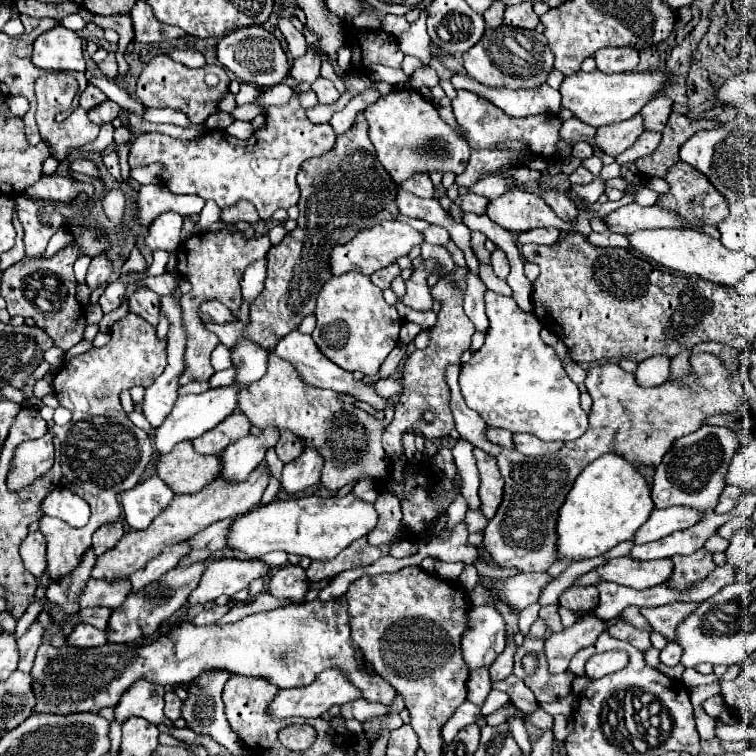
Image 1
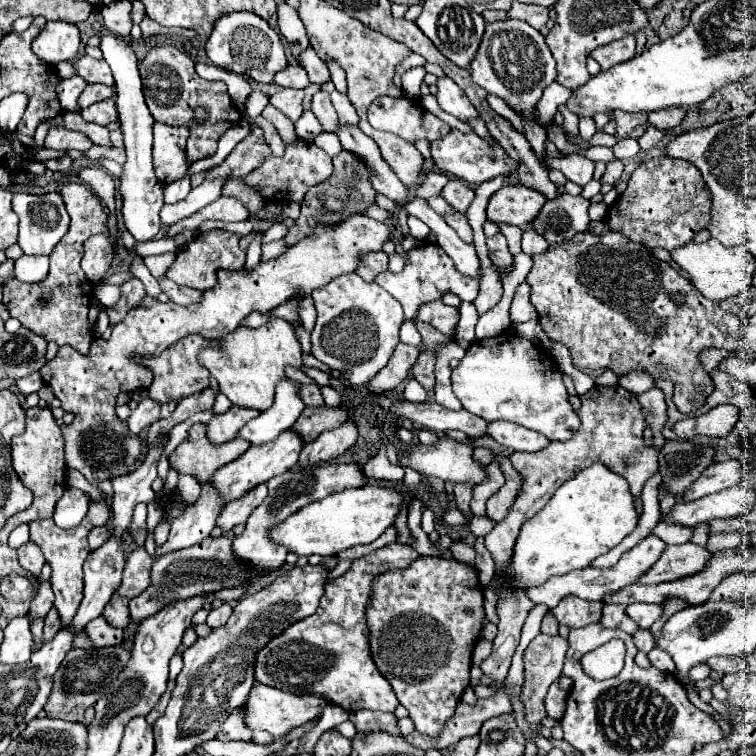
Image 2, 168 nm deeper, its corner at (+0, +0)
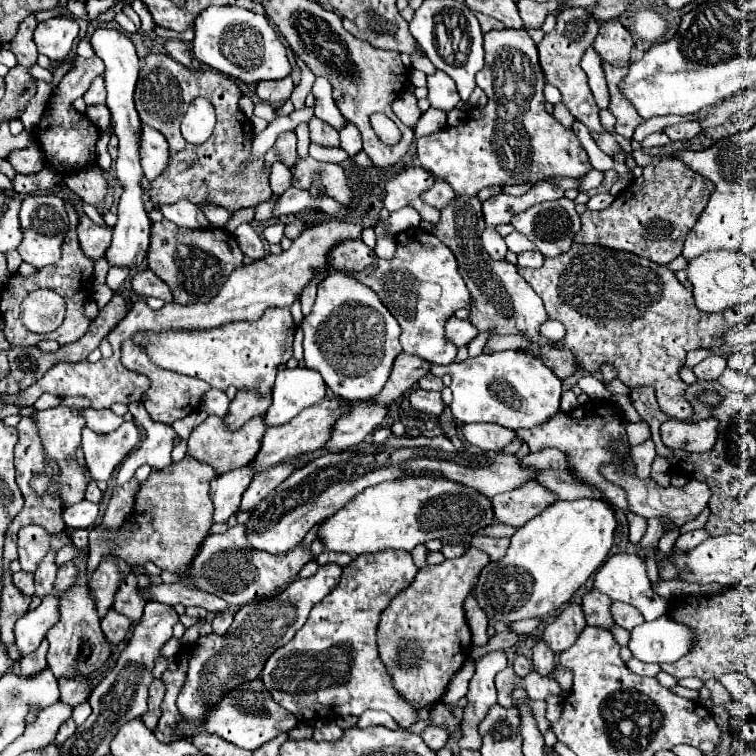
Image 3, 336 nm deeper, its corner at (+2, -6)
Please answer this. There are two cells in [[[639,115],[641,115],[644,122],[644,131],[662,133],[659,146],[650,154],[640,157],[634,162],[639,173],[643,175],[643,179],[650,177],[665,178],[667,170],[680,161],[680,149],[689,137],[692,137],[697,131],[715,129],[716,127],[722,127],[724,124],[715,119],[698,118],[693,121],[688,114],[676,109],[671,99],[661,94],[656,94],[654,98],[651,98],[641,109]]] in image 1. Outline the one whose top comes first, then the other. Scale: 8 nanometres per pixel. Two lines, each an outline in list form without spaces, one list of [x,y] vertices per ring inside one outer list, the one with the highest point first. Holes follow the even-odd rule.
[[[656,94],[654,98],[651,98],[646,103],[639,113],[644,122],[644,131],[662,133],[665,126],[667,126],[669,116],[674,107],[671,99],[664,97],[664,95]]]
[[[672,108],[667,126],[662,132],[659,146],[648,155],[634,162],[643,179],[650,177],[665,178],[667,170],[680,161],[680,149],[683,143],[697,131],[722,127],[724,123],[715,119],[698,118],[693,121],[688,114]]]

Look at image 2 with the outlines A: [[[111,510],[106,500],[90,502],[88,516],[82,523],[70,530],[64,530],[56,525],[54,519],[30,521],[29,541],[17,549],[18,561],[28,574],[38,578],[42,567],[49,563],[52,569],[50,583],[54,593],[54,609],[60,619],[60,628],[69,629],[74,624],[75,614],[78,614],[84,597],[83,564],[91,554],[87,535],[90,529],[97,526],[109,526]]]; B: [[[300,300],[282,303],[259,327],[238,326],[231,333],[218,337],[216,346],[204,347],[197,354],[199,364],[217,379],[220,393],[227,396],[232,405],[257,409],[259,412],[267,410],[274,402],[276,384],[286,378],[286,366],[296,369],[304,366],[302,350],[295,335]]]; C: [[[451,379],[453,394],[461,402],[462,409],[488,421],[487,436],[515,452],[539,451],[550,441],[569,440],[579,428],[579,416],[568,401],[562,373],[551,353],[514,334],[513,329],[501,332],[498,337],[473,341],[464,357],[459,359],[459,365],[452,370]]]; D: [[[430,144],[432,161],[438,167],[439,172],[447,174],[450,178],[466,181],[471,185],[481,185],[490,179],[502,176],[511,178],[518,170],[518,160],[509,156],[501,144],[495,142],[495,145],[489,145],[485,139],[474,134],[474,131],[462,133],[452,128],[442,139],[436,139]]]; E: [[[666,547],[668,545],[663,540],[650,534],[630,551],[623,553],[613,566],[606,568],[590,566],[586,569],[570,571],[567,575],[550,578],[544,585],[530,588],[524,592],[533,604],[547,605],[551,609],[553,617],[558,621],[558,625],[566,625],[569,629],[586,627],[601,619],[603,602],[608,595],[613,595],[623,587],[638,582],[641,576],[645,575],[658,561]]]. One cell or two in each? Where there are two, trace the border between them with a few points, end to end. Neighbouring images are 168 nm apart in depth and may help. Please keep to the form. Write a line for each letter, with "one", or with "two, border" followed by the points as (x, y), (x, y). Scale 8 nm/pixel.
A: two, border (29, 541), (39, 548), (46, 562)
B: two, border (271, 313), (285, 318), (294, 327)
C: two, border (488, 422), (499, 419), (511, 420), (526, 428), (544, 434), (550, 440)
D: one
E: two, border (602, 602), (583, 599), (574, 594), (567, 594), (551, 610)

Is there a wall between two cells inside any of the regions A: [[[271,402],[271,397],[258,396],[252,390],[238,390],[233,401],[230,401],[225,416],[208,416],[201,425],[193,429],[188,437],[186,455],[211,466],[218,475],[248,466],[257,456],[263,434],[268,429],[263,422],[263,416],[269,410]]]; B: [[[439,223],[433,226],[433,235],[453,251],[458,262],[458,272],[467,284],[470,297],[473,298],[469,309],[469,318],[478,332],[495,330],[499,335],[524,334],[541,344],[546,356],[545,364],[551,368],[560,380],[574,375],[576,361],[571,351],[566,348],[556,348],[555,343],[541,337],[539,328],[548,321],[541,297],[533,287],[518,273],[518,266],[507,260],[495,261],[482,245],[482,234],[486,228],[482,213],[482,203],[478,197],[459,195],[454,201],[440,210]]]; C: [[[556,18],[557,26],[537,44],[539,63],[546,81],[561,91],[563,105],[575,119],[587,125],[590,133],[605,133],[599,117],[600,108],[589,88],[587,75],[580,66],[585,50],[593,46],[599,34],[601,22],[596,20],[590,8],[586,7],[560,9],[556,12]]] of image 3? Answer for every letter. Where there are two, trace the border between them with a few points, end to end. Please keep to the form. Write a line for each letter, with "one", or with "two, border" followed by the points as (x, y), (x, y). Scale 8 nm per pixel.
A: two, border (262, 416), (254, 416), (236, 429), (229, 429), (223, 423), (222, 417)
B: one
C: one

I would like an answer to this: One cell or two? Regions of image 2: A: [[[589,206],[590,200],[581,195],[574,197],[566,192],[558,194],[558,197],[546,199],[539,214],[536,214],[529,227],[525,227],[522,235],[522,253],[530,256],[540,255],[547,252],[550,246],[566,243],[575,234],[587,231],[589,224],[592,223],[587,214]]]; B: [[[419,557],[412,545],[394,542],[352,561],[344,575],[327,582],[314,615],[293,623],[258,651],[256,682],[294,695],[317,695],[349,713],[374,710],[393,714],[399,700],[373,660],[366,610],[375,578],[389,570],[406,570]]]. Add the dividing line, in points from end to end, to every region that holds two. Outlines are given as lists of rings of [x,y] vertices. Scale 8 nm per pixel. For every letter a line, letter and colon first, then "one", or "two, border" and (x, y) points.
A: two, border (528, 227), (536, 230), (550, 245)
B: one

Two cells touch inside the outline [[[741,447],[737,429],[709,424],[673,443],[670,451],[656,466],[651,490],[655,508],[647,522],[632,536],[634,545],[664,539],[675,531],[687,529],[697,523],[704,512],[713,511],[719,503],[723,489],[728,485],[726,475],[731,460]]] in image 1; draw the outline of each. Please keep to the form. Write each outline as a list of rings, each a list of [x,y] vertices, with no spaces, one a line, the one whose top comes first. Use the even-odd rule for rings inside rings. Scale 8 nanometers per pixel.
[[[709,424],[679,438],[656,466],[651,490],[655,508],[683,506],[701,512],[713,511],[728,485],[726,475],[731,460],[741,447],[737,429]]]
[[[673,506],[665,509],[654,508],[649,519],[643,523],[632,536],[635,546],[664,539],[680,529],[687,529],[697,523],[704,512],[696,511],[690,507]]]

